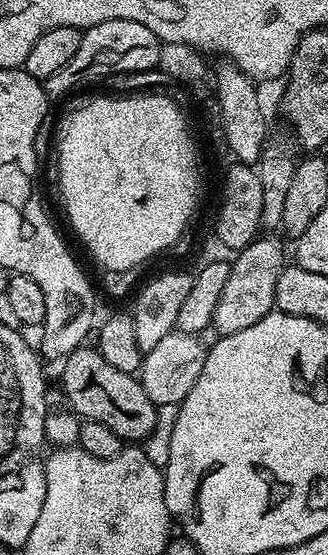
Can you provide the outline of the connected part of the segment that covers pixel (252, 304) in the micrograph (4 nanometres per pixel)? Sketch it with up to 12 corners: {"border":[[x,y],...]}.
{"border":[[277,237],[231,258],[211,323],[246,331],[273,312],[286,264]]}

